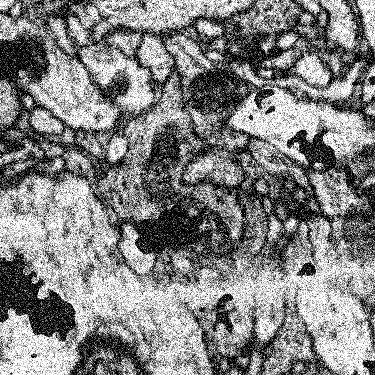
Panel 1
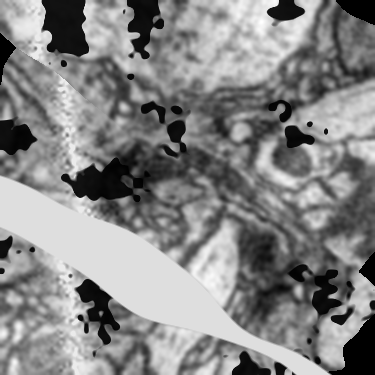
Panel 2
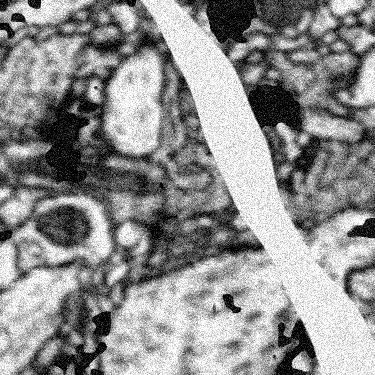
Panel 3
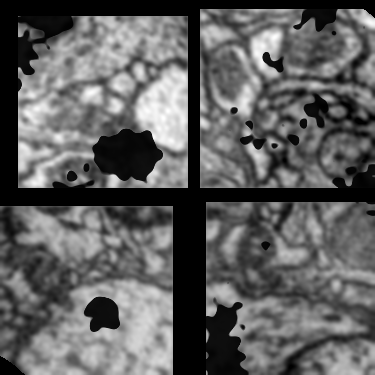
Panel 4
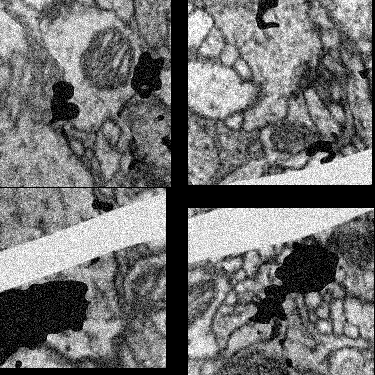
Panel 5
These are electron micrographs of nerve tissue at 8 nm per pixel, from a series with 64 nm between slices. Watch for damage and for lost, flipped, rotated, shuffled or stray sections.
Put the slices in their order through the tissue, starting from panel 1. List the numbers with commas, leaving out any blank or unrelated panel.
1, 2, 3, 4, 5

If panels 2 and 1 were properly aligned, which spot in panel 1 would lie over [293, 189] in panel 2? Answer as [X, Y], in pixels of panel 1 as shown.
[151, 68]

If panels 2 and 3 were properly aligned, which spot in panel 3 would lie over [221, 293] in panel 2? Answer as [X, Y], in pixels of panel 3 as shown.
[115, 86]

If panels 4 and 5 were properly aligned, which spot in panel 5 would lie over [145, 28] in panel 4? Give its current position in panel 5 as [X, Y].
[272, 39]

